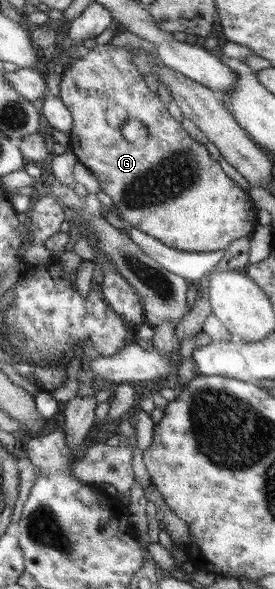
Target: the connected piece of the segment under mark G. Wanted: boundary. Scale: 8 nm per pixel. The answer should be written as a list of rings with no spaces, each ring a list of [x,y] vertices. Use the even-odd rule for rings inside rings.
[[[109,43],[94,46],[61,74],[59,99],[72,113],[70,152],[96,176],[101,190],[113,200],[112,209],[122,219],[170,248],[182,252],[218,252],[237,238],[249,237],[259,223],[258,208],[248,191],[228,177],[205,146],[191,138],[182,123],[170,115],[160,96],[148,88],[143,75],[139,74],[132,55],[128,48]],[[130,117],[148,127],[146,139],[130,143],[122,137],[120,127]]]

